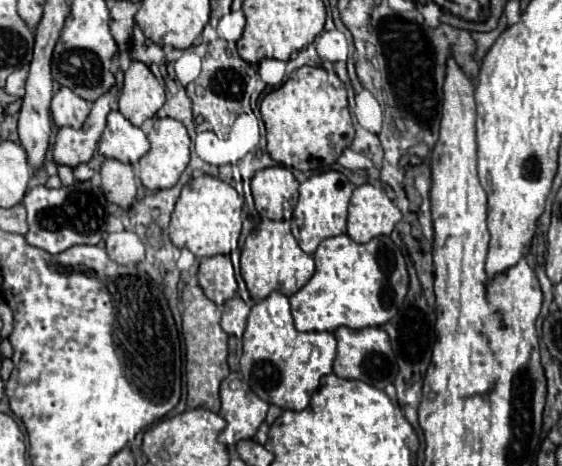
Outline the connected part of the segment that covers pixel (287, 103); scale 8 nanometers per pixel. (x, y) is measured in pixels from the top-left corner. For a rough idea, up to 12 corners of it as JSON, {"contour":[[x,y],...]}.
{"contour":[[301,66],[261,102],[269,156],[319,172],[351,146],[345,84]]}

